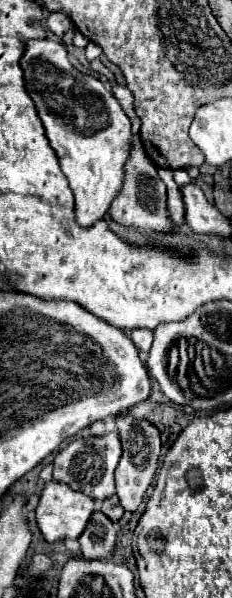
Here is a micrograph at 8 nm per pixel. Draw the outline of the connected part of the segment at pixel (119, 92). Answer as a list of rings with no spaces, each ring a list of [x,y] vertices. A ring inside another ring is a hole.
[[[114,85],[114,87],[112,87],[112,93],[114,93],[114,97],[118,99],[118,103],[120,103],[120,107],[124,109],[124,113],[128,115],[128,119],[132,121],[132,133],[134,133],[134,135],[138,135],[138,131],[140,131],[140,119],[138,119],[138,115],[134,113],[130,91],[128,91],[126,87]]]

